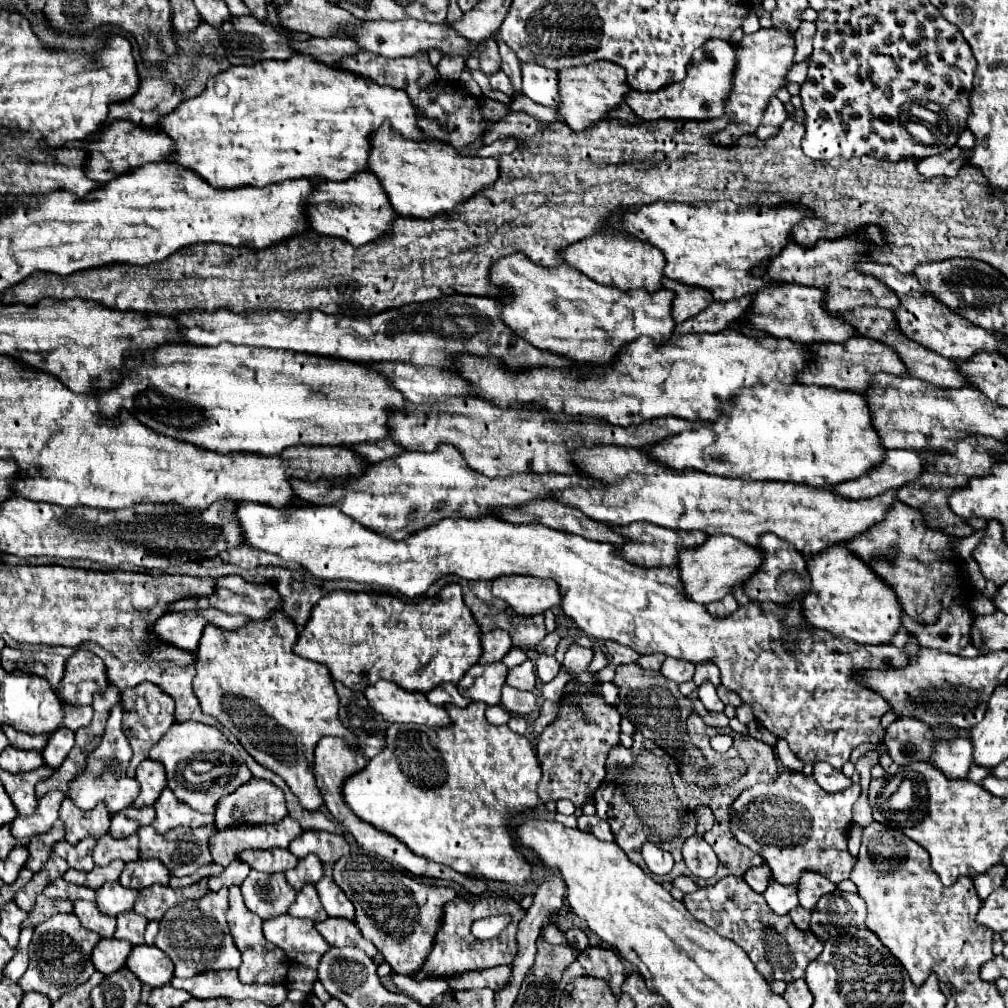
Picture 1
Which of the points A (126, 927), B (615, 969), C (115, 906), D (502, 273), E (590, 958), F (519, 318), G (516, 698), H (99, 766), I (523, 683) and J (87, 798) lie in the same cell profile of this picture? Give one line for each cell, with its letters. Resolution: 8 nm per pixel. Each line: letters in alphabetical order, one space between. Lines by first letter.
A
B E
C
D F
G
H J
I

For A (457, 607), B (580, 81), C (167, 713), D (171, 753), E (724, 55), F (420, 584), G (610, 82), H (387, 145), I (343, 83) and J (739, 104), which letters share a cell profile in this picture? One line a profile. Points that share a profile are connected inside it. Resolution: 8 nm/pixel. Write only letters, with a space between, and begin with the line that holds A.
A
B G
C
D
E
F
H
I
J

